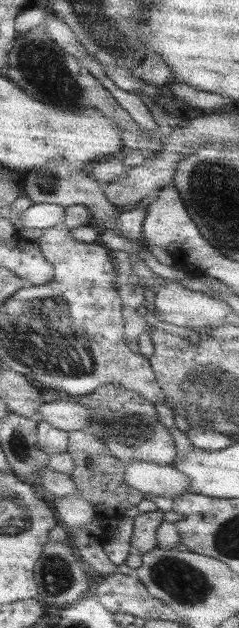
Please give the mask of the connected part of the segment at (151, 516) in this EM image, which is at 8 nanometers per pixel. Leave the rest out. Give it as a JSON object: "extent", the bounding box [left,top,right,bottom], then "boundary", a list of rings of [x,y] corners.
{"extent":[130,510,164,553],"boundary":[[[161,510],[152,513],[139,513],[134,518],[133,536],[130,545],[141,553],[149,553],[158,548],[157,529],[164,523]]]}

